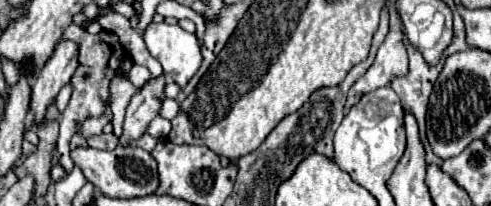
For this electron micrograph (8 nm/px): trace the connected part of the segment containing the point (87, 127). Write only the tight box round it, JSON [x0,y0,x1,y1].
[80,104,112,138]

